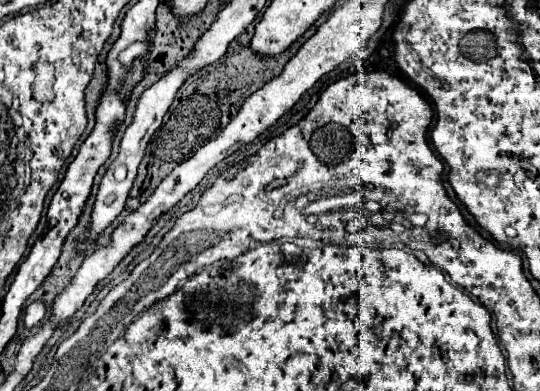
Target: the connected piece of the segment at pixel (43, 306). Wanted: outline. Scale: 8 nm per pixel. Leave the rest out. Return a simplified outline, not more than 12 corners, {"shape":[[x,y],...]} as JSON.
{"shape":[[44,298],[26,308],[24,326],[28,330],[40,326],[48,314]]}

